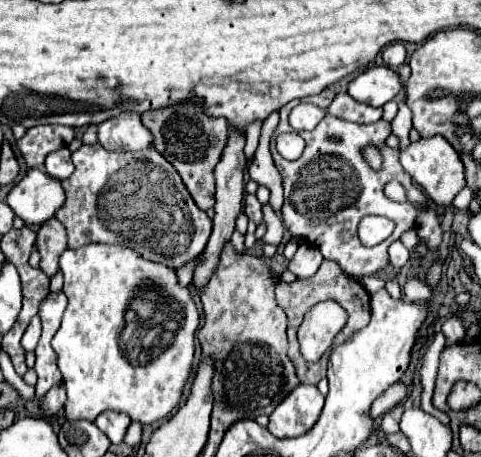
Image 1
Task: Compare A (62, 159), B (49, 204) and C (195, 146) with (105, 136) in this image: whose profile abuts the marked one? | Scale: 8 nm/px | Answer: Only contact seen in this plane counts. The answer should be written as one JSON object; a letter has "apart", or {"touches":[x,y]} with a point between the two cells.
{"A":"apart","B":"apart","C":{"touches":[149,130]}}

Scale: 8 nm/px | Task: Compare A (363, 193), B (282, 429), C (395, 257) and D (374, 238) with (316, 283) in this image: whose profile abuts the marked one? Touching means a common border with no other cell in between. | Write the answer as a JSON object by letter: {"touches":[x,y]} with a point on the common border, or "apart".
{"A":{"touches":[342,268]},"B":{"touches":[308,383]},"C":"apart","D":"apart"}

